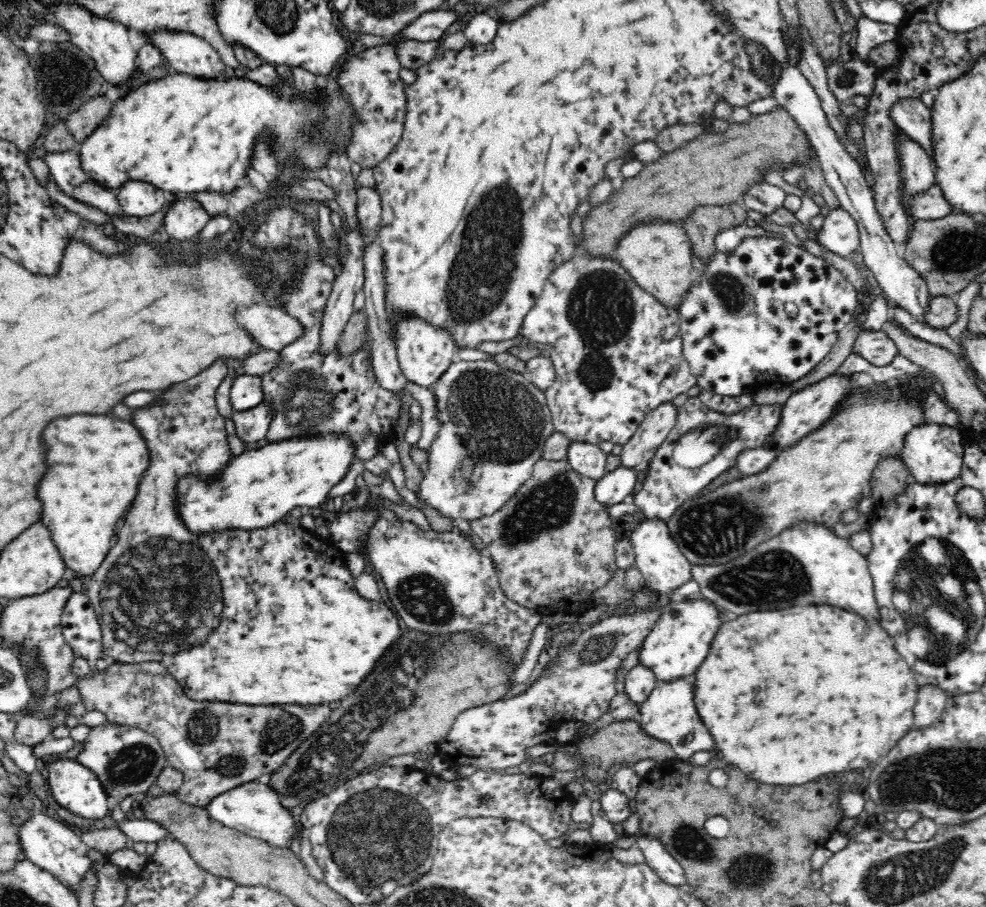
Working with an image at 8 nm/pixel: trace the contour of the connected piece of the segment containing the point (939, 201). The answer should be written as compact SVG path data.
M935 183L924 196L910 198L908 211L912 220L936 220L954 213L954 205L944 197L940 184Z

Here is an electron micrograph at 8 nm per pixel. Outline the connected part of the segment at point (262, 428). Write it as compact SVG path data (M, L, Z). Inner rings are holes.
M267 402L245 411L236 411L233 414L233 421L237 437L244 443L259 442L266 438L274 415L275 410Z

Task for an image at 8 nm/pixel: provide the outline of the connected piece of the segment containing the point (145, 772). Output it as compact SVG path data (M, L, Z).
M108 721L103 726L92 727L82 744L74 761L96 774L102 789L114 802L122 797L150 790L166 765L166 757L158 739L136 727Z

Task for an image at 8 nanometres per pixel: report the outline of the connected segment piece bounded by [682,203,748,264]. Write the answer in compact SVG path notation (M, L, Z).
M734 203L720 207L696 207L682 221L686 235L690 237L693 254L702 264L707 264L717 251L715 237L725 230L744 226L747 218L747 208Z

